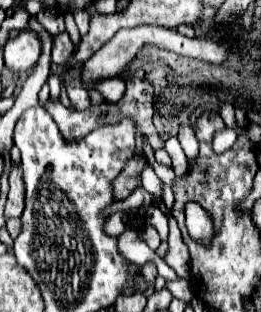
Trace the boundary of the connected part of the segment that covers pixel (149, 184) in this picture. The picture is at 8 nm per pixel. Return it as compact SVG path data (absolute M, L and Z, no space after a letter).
M150 163L146 164L142 174L141 174L142 186L148 191L153 197L154 200L152 205L159 205L160 199L162 199L162 182L159 180L155 171Z

